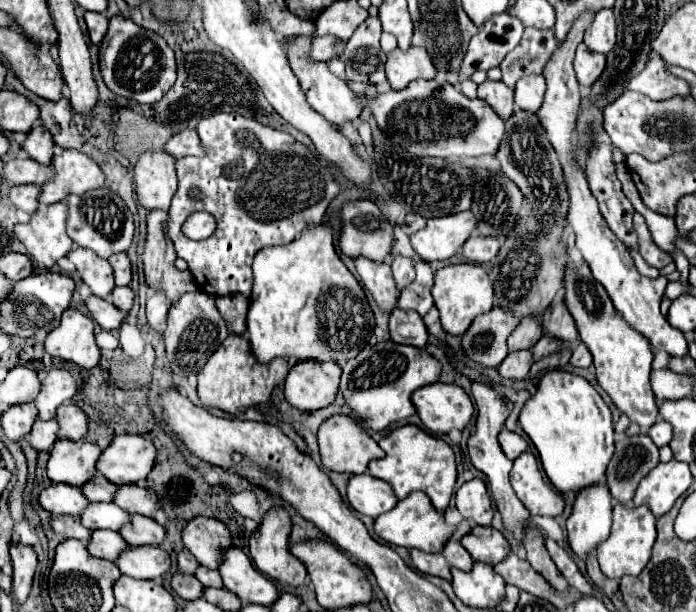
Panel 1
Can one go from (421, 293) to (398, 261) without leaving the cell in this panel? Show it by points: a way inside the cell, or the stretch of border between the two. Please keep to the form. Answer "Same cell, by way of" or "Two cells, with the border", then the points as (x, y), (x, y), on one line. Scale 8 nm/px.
Two cells, with the border (399, 294), (415, 279), (416, 272), (414, 269), (414, 265)

